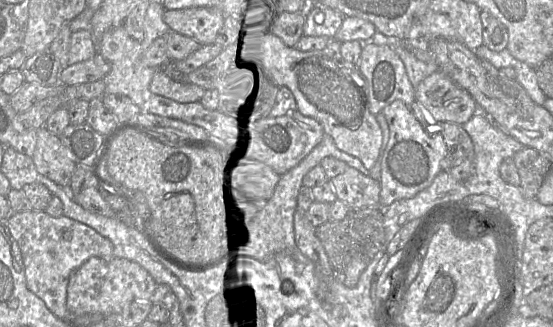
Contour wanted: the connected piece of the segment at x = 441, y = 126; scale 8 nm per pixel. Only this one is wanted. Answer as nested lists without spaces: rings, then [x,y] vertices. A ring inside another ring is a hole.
[[[415,101],[409,106],[416,119],[430,134],[441,134],[447,154],[441,161],[441,170],[458,181],[465,181],[474,174],[474,146],[462,125],[450,122],[435,122],[428,115],[422,116],[422,108]]]

